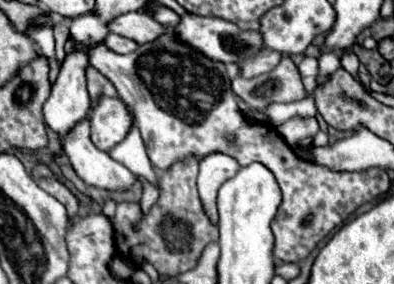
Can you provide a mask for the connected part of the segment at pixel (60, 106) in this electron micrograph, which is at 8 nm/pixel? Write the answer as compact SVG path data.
M81 51L65 55L57 81L51 87L51 97L43 105L43 115L47 127L57 135L65 135L79 119L89 113L89 93L87 93L87 73L89 57Z

